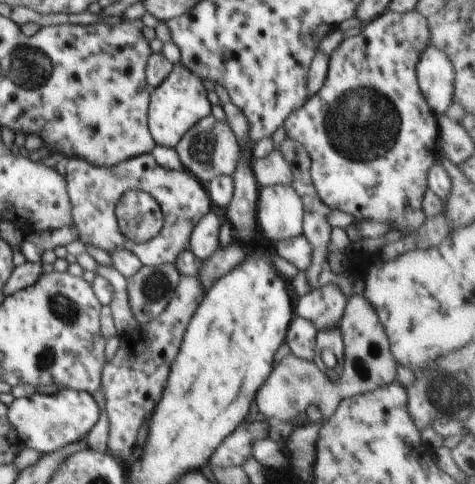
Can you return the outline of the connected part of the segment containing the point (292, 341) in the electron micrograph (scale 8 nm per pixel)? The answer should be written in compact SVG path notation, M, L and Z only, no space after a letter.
M302 317L294 318L286 334L286 344L298 358L313 363L316 356L316 334L318 330L313 322Z

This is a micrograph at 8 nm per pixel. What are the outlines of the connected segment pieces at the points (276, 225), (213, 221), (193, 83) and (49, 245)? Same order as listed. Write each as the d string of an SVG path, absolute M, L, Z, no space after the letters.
M292 183L259 189L256 220L264 238L274 243L302 236L304 204Z
M210 209L210 212L192 230L189 249L200 260L208 260L221 246L219 244L220 227L220 218Z
M177 63L166 80L152 90L149 97L148 128L156 145L176 148L184 134L202 118L212 115L212 104L203 80L190 72L184 64Z
M74 225L53 231L33 231L24 235L20 251L26 261L36 264L41 262L42 254L46 250L68 246L78 238L78 230Z

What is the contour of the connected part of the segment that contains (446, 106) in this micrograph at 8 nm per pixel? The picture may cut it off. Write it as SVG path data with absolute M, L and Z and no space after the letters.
M434 45L428 46L416 65L418 86L436 116L455 112L455 70L451 60Z

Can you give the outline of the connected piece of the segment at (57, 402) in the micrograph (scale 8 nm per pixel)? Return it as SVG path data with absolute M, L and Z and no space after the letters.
M70 389L51 395L34 393L29 397L14 399L7 407L7 415L25 446L43 455L84 441L100 418L100 408L93 394Z

